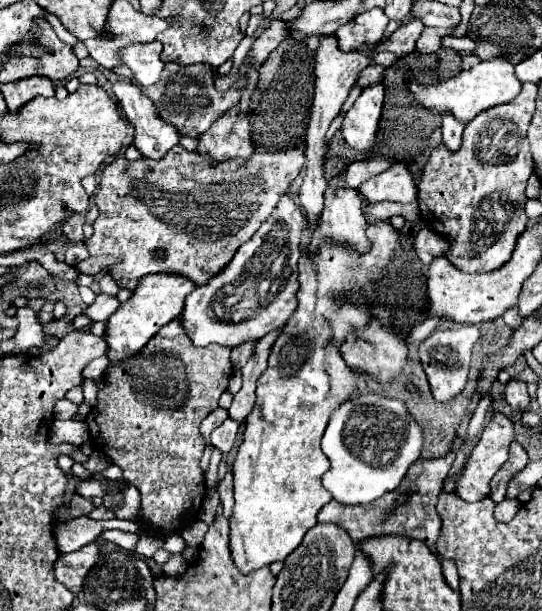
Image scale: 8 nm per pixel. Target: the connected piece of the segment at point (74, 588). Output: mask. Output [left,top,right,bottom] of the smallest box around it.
[54,540,104,594]

